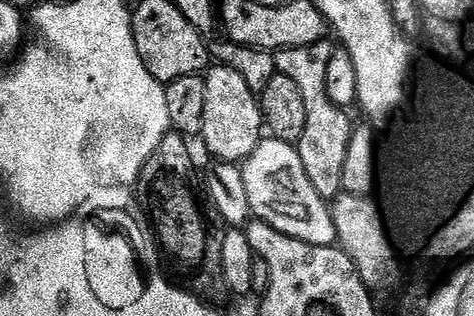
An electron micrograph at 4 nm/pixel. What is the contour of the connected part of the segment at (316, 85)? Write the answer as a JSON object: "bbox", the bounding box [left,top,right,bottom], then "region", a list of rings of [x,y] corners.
{"bbox":[276,39,355,202],"region":[[[328,39],[302,48],[283,48],[276,53],[277,72],[291,78],[303,98],[306,114],[305,129],[295,147],[303,164],[303,170],[311,186],[320,194],[321,199],[332,202],[342,195],[341,179],[343,162],[347,162],[347,146],[355,131],[355,124],[349,121],[349,112],[338,108],[328,100],[325,83],[327,66],[333,58],[334,45]]]}

